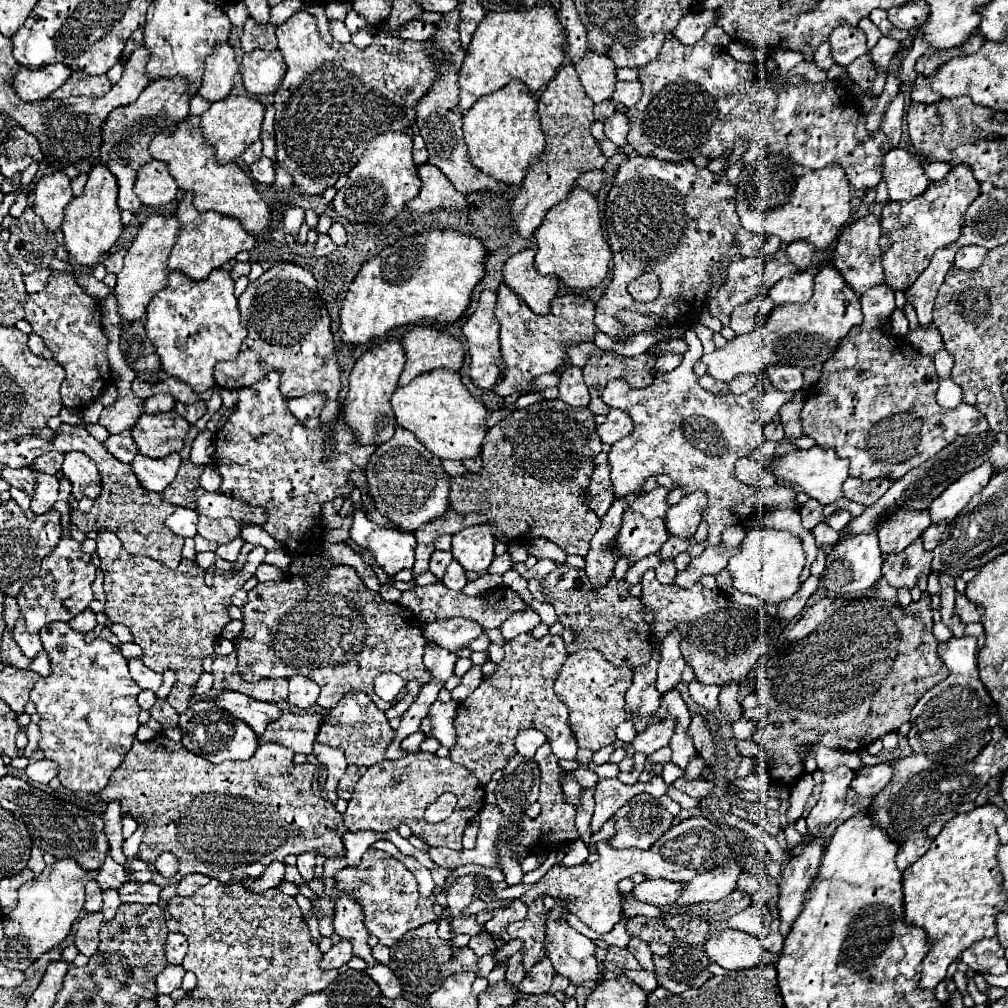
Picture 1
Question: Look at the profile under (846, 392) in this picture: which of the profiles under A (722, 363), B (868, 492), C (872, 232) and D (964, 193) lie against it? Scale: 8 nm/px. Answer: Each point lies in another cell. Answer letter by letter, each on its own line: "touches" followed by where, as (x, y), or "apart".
A: touches (845, 334)
B: touches (873, 478)
C: touches (871, 287)
D: touches (889, 286)

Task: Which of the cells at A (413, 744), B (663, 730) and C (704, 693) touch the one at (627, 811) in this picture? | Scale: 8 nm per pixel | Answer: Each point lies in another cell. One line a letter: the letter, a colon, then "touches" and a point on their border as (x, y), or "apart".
A: apart
B: apart
C: apart

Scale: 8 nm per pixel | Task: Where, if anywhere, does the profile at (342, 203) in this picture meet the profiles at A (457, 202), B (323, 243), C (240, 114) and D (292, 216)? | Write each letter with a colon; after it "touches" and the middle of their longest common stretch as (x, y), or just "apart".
A: touches (420, 186)
B: apart
C: apart
D: apart

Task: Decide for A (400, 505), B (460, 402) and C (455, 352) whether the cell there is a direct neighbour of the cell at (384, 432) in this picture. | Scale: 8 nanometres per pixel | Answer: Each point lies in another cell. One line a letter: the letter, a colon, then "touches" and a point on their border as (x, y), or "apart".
A: touches (389, 438)
B: touches (391, 406)
C: touches (403, 364)

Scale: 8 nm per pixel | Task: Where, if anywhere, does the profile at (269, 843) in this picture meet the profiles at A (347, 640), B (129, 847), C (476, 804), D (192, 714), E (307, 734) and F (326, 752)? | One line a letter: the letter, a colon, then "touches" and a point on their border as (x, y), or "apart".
A: apart
B: touches (142, 837)
C: touches (344, 822)
D: touches (212, 761)
E: touches (279, 744)
F: touches (329, 800)

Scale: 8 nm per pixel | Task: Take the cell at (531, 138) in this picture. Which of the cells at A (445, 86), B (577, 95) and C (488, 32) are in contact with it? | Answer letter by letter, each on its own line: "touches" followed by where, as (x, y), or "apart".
A: touches (472, 163)
B: touches (544, 141)
C: touches (500, 89)

